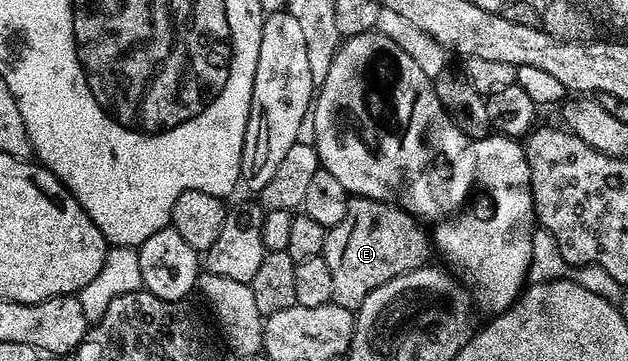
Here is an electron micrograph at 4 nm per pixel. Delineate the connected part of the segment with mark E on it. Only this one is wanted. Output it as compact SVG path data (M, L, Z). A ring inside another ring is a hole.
M350 198L347 205L347 215L339 225L328 228L325 233L325 250L327 269L331 269L332 302L340 307L356 309L361 302L379 285L391 281L396 275L411 273L415 269L426 266L430 262L431 235L428 230L412 215L408 215L403 208L389 201L379 199Z

